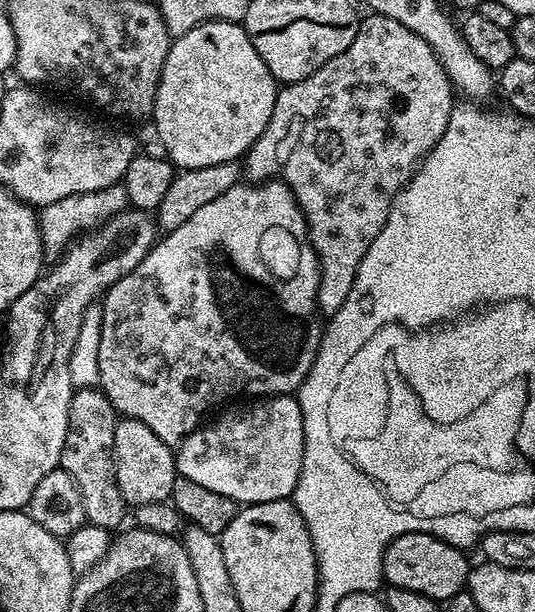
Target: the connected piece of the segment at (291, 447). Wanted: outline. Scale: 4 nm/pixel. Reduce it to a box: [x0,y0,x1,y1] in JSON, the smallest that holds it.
[175,395,303,505]

